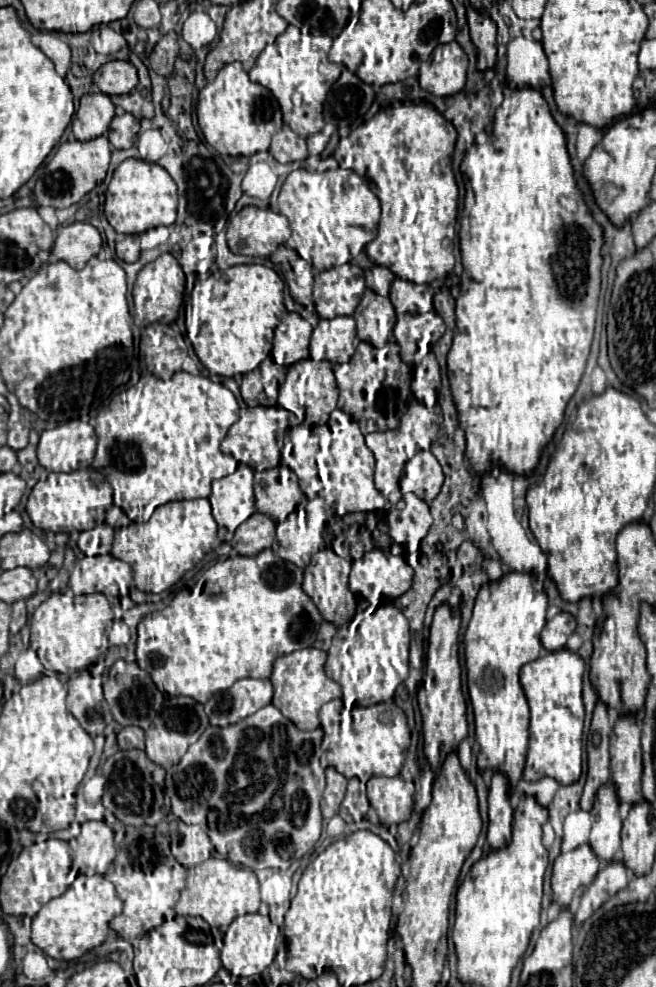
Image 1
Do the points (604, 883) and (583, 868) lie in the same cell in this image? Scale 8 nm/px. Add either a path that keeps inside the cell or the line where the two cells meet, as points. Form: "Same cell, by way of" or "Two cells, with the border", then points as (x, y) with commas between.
Two cells, with the border (573, 907), (582, 896), (582, 893), (588, 888), (588, 885), (596, 878), (602, 863)

